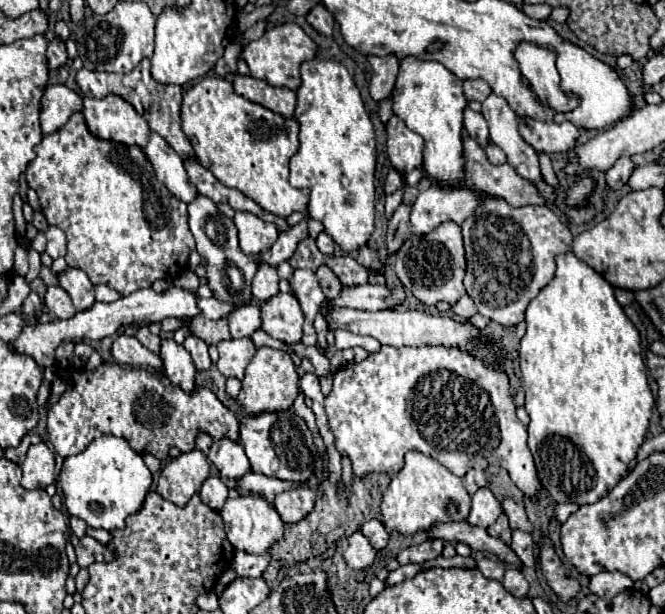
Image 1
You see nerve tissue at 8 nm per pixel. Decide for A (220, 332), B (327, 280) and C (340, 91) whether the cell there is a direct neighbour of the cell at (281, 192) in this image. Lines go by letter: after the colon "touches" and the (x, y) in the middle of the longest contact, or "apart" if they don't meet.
A: apart
B: apart
C: touches (289, 165)

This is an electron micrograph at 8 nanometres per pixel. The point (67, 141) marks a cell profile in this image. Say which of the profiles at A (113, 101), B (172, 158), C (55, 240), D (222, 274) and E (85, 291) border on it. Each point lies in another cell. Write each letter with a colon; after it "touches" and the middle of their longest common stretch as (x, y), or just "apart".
A: touches (107, 139)
B: touches (161, 181)
C: touches (65, 236)
D: touches (190, 228)
E: touches (84, 273)

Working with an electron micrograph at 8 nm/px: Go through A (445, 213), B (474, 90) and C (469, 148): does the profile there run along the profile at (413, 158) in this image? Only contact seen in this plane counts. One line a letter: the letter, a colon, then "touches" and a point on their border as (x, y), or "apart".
A: apart
B: apart
C: apart

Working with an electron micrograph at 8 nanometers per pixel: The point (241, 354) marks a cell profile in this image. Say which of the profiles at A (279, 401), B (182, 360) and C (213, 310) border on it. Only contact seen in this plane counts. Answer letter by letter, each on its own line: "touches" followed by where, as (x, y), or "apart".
A: touches (248, 364)
B: apart
C: apart

